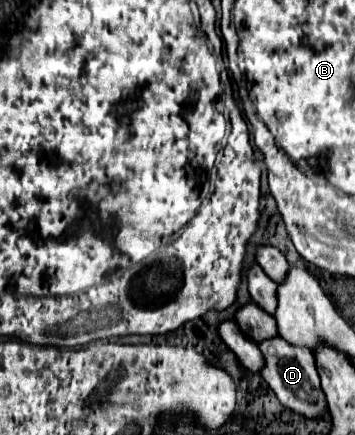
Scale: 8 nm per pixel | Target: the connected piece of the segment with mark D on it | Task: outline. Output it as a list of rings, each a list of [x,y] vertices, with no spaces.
[[[281,336],[259,342],[257,348],[261,350],[265,360],[265,366],[261,368],[261,376],[275,392],[279,402],[307,418],[317,418],[319,412],[325,408],[325,394],[319,386],[319,374],[315,370],[315,358],[311,350],[307,346],[293,346],[291,342],[285,342],[285,338]]]

